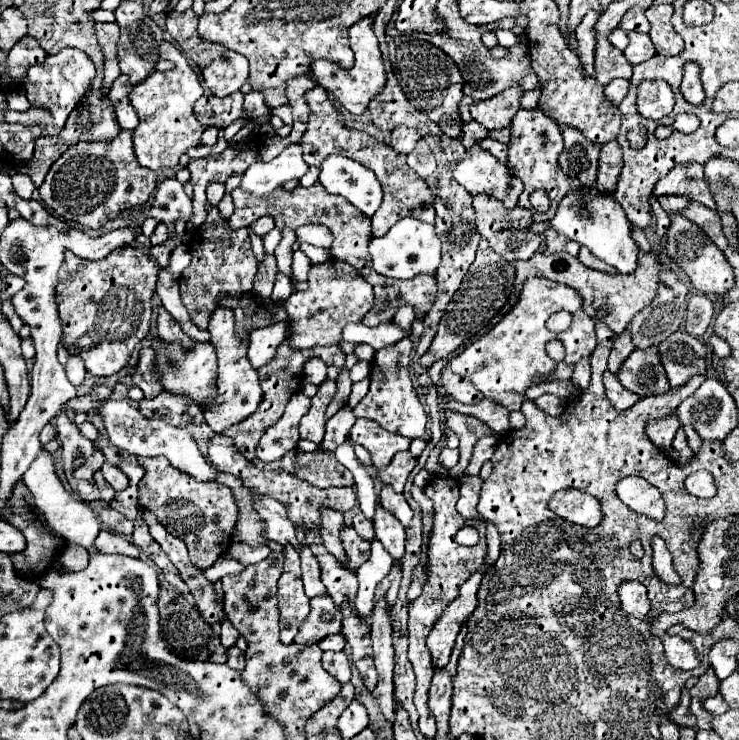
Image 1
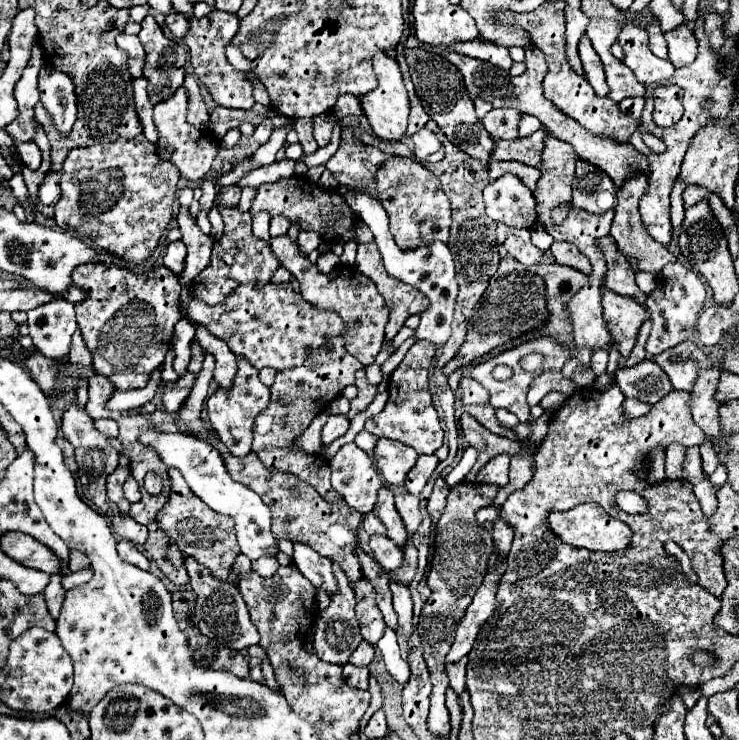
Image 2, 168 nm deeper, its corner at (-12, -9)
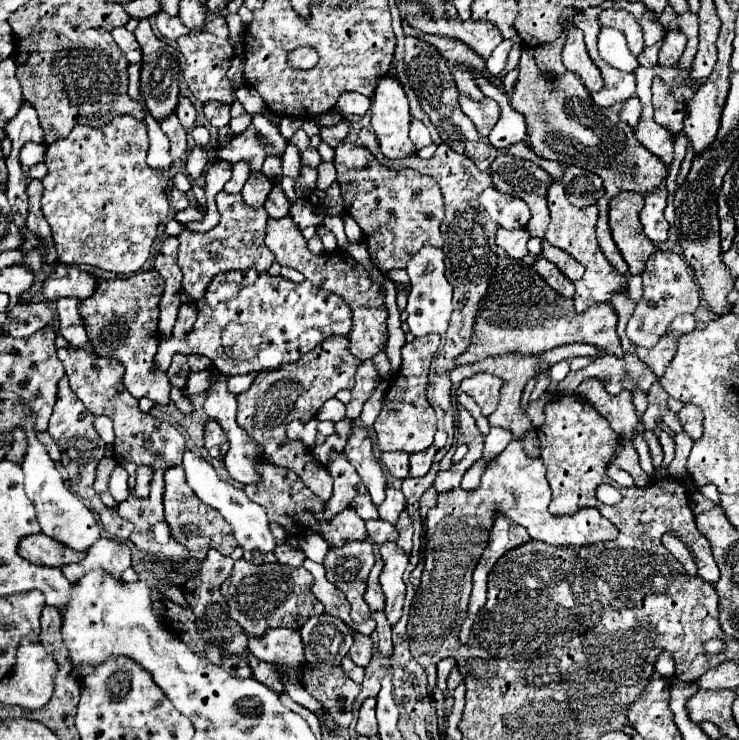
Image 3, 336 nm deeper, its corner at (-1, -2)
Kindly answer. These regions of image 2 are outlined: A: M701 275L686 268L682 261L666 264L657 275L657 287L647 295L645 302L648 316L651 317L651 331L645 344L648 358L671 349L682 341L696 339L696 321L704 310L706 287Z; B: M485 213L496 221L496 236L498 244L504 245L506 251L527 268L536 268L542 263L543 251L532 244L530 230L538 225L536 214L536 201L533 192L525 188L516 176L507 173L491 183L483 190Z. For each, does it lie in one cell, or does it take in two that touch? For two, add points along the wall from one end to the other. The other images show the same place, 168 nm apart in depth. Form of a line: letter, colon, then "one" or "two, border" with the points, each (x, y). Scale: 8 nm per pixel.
A: one
B: two, border (497, 224), (504, 222), (517, 228), (530, 229)

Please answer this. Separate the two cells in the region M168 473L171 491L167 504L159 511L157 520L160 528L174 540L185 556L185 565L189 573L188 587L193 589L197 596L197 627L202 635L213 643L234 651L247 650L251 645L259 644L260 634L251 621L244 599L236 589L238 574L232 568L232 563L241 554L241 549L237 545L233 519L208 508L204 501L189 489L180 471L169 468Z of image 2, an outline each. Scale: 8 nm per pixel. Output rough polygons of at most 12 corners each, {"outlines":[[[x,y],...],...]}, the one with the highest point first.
{"outlines":[[[169,468],[157,516],[184,556],[226,578],[241,554],[232,517]],[[185,556],[197,627],[230,650],[260,634],[230,568],[216,578]]]}

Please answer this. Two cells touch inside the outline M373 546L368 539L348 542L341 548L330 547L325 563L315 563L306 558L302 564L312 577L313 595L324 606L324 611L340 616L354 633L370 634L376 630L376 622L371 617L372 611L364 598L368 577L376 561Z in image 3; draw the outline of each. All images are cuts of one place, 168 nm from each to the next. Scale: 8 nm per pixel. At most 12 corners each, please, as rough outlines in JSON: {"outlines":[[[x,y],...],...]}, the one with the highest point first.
{"outlines":[[[365,539],[330,547],[326,578],[350,604],[354,633],[376,630],[364,598],[376,561]],[[306,558],[302,567],[312,577],[313,595],[328,614],[350,627],[350,604],[326,578],[322,563]]]}

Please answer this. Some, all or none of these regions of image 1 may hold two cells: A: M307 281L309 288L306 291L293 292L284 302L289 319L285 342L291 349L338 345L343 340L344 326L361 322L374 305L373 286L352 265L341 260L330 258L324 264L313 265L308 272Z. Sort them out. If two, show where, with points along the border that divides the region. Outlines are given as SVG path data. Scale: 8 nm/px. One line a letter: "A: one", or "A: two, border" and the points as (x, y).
A: one

